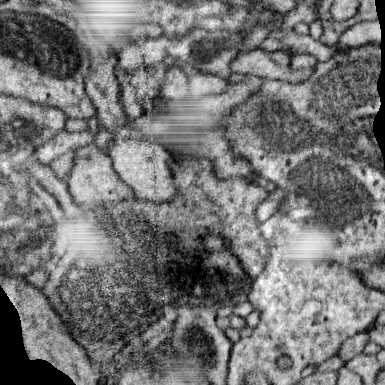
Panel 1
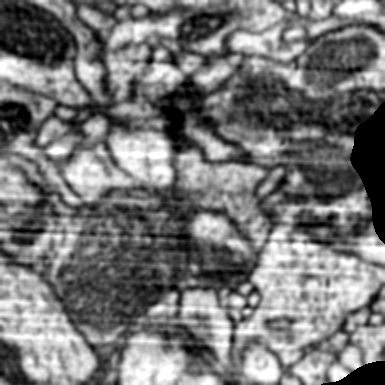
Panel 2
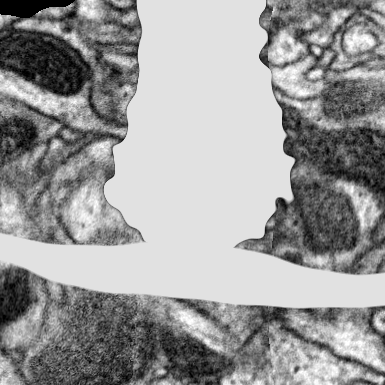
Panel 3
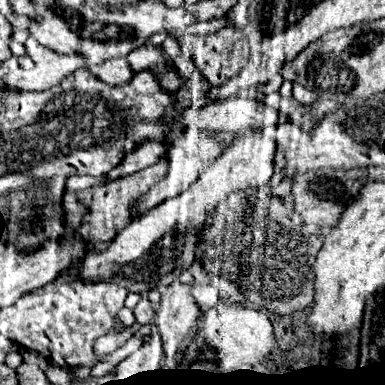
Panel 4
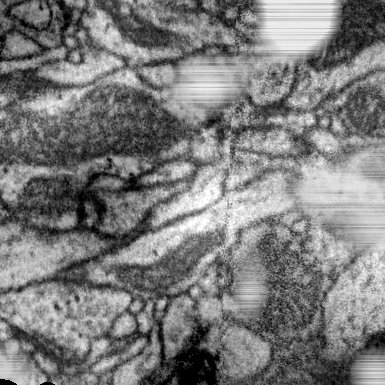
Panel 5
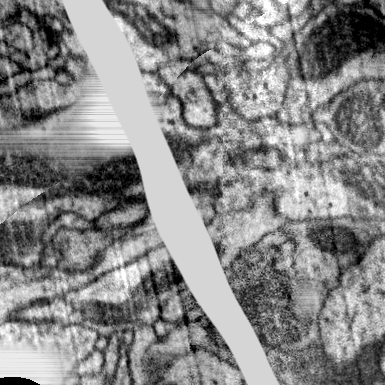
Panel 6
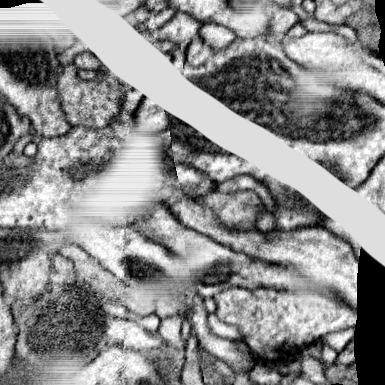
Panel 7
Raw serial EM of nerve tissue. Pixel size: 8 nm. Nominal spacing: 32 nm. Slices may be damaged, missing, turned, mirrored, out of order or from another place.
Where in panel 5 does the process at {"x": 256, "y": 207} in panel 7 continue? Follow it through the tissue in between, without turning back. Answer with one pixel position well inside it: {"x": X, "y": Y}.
{"x": 123, "y": 213}

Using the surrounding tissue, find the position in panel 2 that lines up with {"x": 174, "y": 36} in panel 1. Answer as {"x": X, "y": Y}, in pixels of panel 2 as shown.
{"x": 162, "y": 18}

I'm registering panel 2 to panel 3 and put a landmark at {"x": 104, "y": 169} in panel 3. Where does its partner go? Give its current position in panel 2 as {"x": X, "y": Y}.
{"x": 104, "y": 147}

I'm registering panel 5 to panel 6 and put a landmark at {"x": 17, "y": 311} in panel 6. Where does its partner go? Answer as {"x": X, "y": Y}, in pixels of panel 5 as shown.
{"x": 45, "y": 272}

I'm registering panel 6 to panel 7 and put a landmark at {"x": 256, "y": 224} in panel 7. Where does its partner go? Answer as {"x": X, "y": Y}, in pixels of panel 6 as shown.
{"x": 57, "y": 262}

